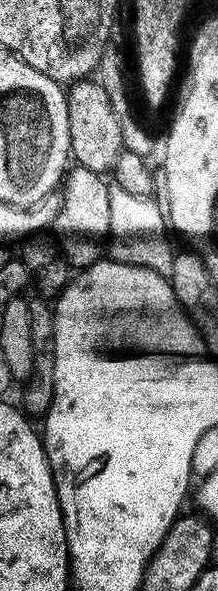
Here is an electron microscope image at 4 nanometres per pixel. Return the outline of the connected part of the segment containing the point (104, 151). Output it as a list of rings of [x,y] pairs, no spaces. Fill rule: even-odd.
[[[86,77],[76,80],[67,87],[67,117],[71,145],[69,150],[72,158],[80,167],[86,167],[98,173],[112,172],[117,165],[117,158],[122,155],[119,117],[108,100],[107,91],[101,87],[96,78]]]

